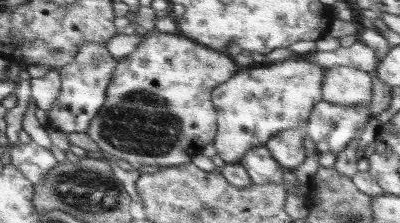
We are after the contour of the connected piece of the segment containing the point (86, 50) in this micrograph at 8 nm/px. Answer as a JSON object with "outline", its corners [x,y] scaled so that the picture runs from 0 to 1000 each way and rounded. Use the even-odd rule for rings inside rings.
{"outline":[[[203,193],[178,287],[165,287],[145,314],[153,413],[133,475],[115,498],[125,543],[123,574],[168,601],[218,596],[228,538],[238,534],[263,457],[268,390],[295,283],[295,265],[270,229],[273,215],[243,193]]]}

